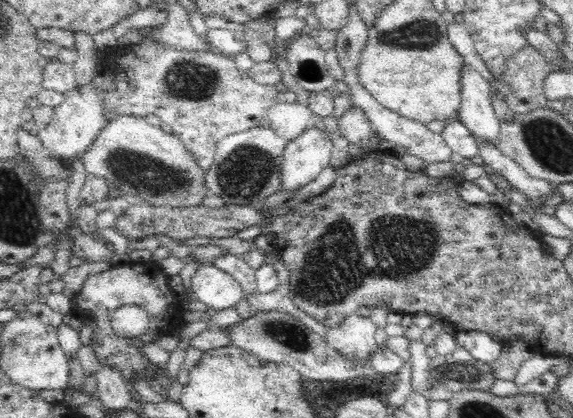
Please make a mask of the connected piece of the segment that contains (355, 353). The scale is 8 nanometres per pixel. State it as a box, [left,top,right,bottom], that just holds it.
[327,314,379,359]

